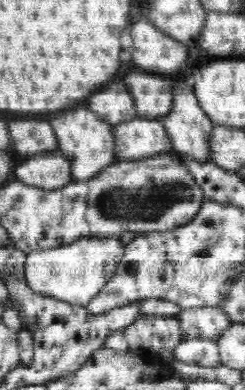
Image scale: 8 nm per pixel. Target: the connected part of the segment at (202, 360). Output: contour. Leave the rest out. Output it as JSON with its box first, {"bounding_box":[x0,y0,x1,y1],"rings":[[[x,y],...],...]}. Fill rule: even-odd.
{"bounding_box":[174,339,221,367],"rings":[[[213,339],[182,340],[174,350],[175,359],[186,364],[200,367],[215,367],[221,363],[217,341]]]}

